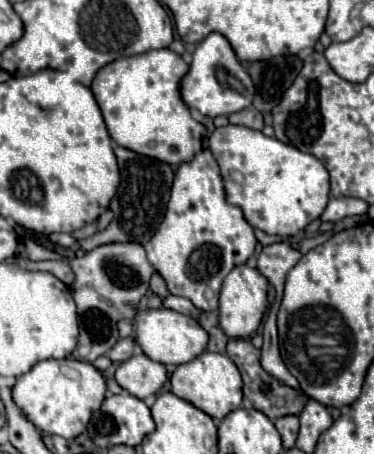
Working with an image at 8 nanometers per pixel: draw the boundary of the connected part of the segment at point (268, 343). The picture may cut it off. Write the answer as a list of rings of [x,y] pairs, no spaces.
[[[271,314],[265,320],[263,326],[263,348],[261,348],[261,366],[267,370],[267,374],[271,374],[275,380],[279,380],[279,384],[301,390],[299,382],[289,374],[289,370],[285,368],[285,364],[281,358],[279,344],[277,344],[277,326],[275,326],[275,314]]]

